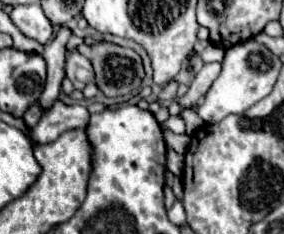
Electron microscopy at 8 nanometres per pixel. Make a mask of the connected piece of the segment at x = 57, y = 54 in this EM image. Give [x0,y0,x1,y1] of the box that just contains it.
[39,28,71,108]

